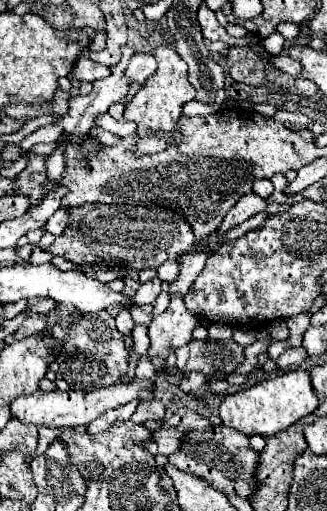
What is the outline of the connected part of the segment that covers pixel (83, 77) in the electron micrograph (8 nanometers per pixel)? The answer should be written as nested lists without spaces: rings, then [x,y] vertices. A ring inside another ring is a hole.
[[[79,57],[73,71],[67,75],[71,81],[95,81],[111,74],[110,67],[91,61],[89,57]]]

